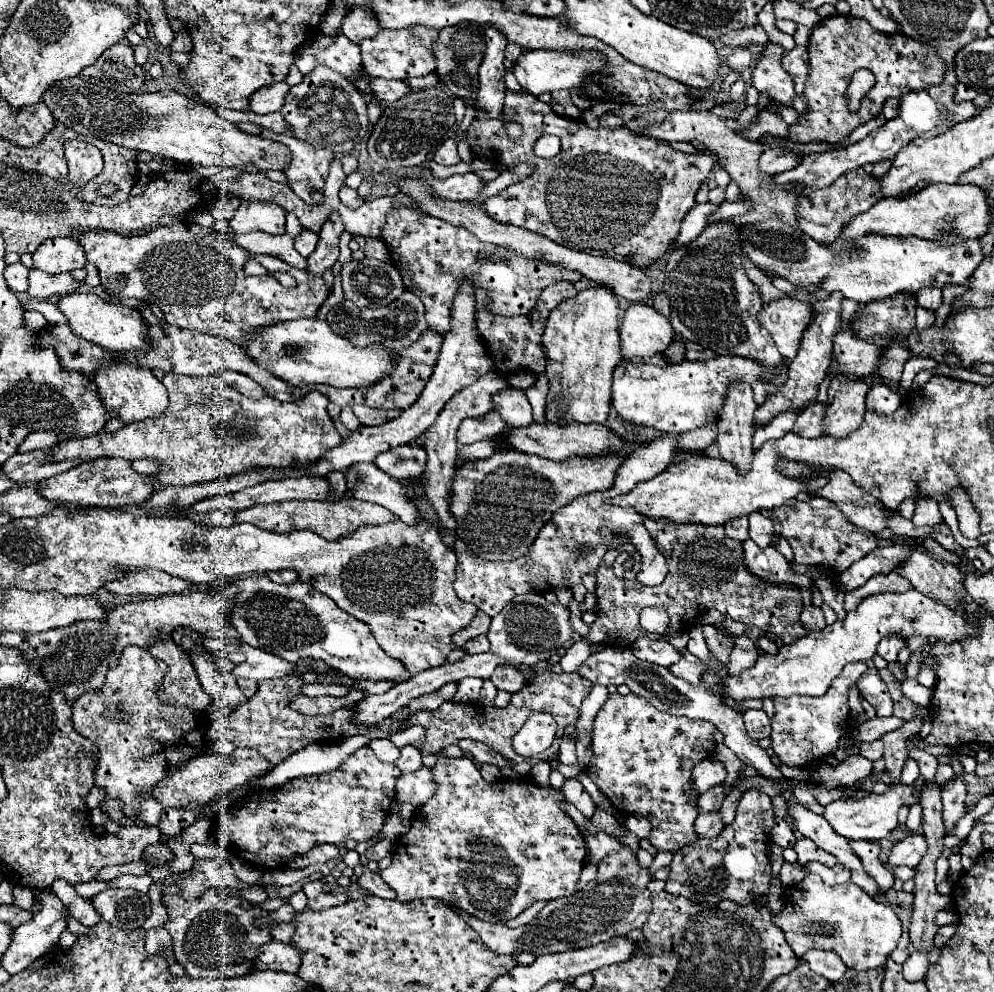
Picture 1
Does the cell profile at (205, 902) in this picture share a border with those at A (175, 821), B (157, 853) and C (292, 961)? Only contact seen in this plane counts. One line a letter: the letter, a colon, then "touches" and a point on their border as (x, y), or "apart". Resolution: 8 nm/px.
A: apart
B: apart
C: touches (257, 952)

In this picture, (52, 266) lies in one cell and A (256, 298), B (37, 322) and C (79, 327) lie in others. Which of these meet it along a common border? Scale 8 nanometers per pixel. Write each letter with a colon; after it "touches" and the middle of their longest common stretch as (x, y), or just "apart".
A: touches (81, 247)
B: apart
C: apart

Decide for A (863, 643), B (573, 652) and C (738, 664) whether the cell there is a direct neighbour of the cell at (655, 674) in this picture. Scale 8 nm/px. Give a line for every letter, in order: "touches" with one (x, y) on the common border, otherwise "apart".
A: touches (706, 685)
B: touches (583, 660)
C: apart

